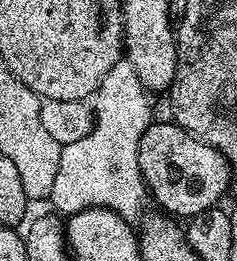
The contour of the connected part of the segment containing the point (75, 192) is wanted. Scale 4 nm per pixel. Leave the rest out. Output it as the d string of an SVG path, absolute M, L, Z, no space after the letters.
M121 61L109 69L93 96L95 124L89 137L64 143L60 149L61 161L49 196L49 203L60 216L70 217L90 207L108 207L128 221L135 221L142 213L149 192L139 171L139 146L145 129L153 122L150 98L141 89L130 61Z

